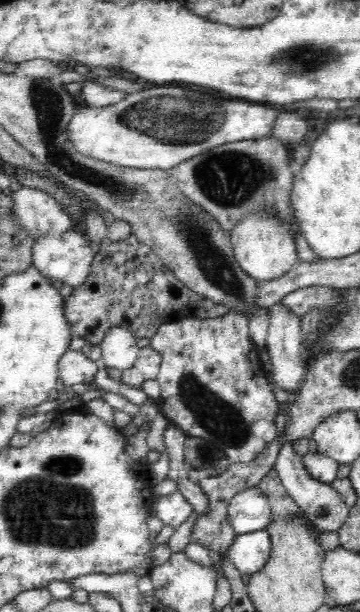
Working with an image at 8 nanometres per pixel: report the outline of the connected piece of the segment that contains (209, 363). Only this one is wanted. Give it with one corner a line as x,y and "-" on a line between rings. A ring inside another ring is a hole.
232,311
214,319
184,318
170,322
158,328
151,337
149,346
161,355
157,375
160,395
156,404
163,415
187,436
214,443
226,454
230,463
254,461
256,454
276,437
277,416
280,415
281,405
274,398
265,377
260,349
250,339
245,314

